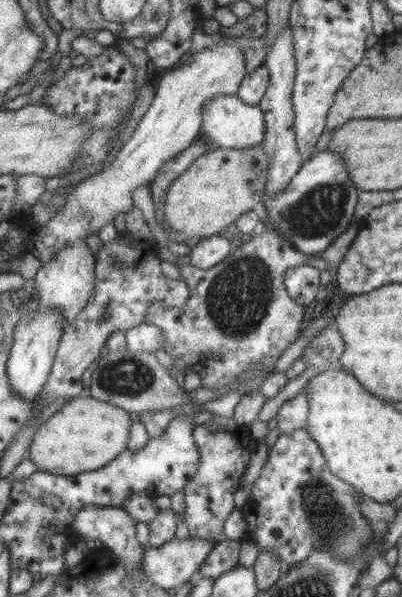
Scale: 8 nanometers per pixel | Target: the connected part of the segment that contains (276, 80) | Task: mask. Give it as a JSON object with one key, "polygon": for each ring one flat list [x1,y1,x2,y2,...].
{"polygon":[[289,26,277,33,277,39,264,56,263,62,267,67,269,80,267,89,258,105,260,111,263,112,263,123,265,123,263,150,268,160,264,196,271,198,289,184,289,180,295,176,295,172,302,164,302,156,297,152,297,146,295,146,294,112,291,102,293,78,295,78,295,57,293,57,293,38,291,38]]}

